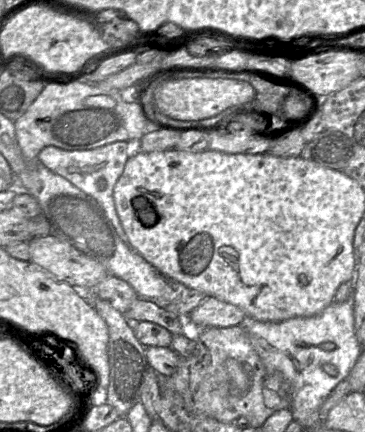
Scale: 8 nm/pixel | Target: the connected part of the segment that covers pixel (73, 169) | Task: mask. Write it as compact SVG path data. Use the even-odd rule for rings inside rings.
M118 141L92 150L75 151L48 146L42 149L38 155L38 161L44 167L67 179L85 194L97 200L113 224L116 233L125 243L129 243L129 240L115 208L113 191L116 182L124 171L126 162L131 156L130 145L127 142Z

